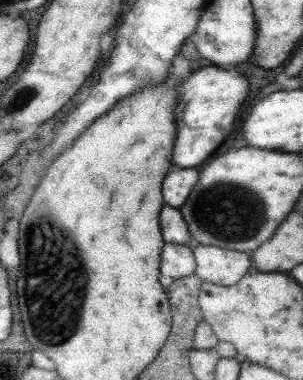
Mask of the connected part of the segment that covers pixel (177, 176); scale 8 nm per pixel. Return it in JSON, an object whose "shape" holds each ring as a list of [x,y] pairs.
{"shape":[[[172,165],[162,186],[164,202],[172,208],[181,208],[190,197],[199,176],[198,168],[180,168]]]}

